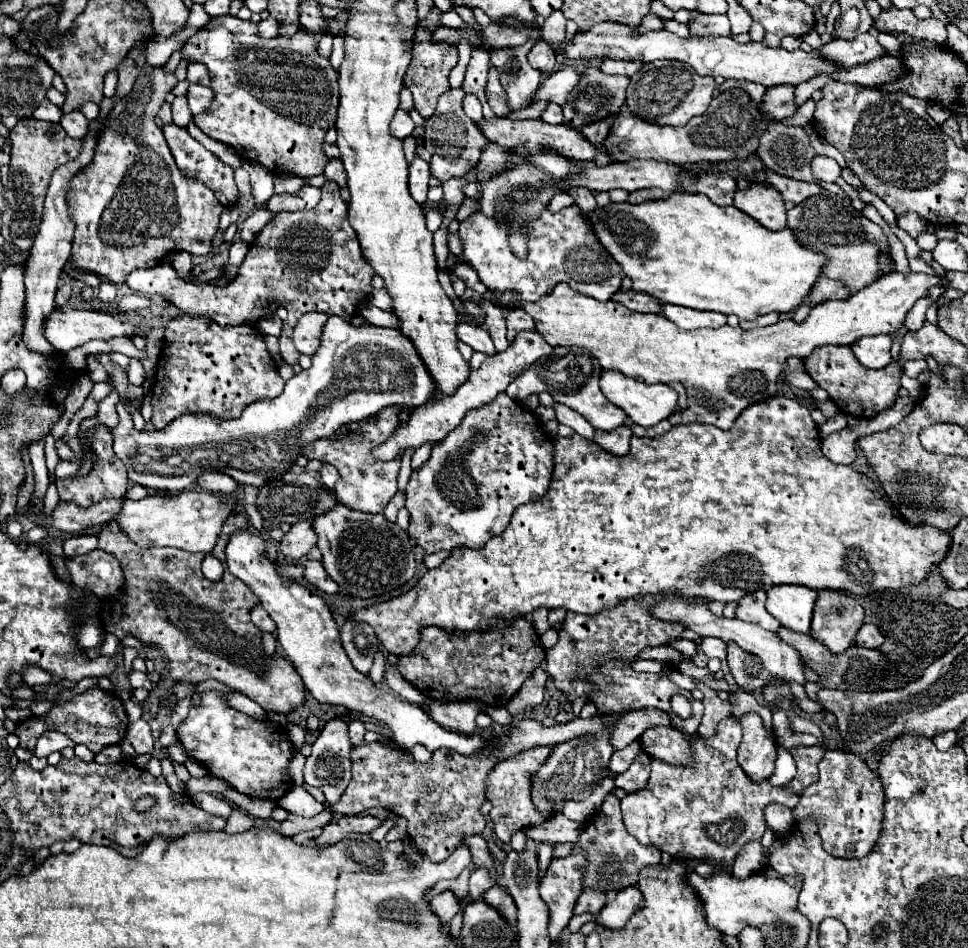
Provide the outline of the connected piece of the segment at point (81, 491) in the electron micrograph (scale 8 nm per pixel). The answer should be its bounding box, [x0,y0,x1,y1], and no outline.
[58,426,128,506]

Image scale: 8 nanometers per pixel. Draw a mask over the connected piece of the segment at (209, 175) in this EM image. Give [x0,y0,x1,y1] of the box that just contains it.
[162,124,238,206]

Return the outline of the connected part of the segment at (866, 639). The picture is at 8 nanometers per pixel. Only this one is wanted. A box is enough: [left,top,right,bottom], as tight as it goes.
[856,624,884,648]

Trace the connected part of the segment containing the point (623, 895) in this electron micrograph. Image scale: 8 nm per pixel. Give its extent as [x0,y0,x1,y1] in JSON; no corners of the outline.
[596,886,644,930]

